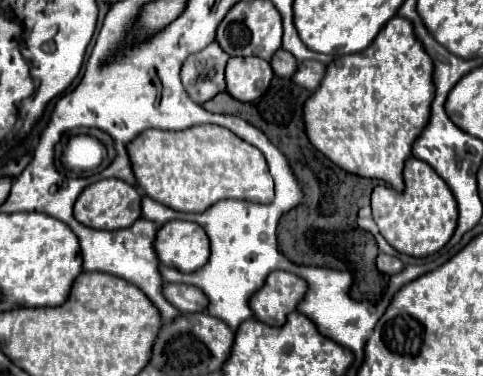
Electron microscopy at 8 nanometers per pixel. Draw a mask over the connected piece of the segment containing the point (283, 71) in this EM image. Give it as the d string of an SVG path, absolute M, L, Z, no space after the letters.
M280 48L280 50L274 52L274 56L270 60L270 66L272 66L272 72L276 76L280 76L280 78L292 78L294 68L296 68L296 60L292 58L290 52L286 52L286 50Z

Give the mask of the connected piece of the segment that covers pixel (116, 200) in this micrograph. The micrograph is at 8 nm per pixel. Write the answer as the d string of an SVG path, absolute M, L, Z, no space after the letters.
M108 178L108 180L100 180L90 184L76 200L74 204L74 218L88 226L88 228L96 228L96 230L120 230L120 228L128 228L134 220L140 218L140 194L134 186L116 180L116 178Z

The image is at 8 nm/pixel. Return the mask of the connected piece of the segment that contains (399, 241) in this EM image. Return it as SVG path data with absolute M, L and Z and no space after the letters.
M410 158L404 166L404 190L376 188L372 192L372 218L386 238L386 242L398 252L410 256L426 256L440 250L456 230L456 200L448 184L422 160Z

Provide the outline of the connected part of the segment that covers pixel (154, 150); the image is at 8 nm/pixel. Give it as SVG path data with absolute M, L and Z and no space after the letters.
M198 124L178 132L164 132L164 130L144 130L128 144L128 156L132 164L132 172L136 176L138 188L144 190L146 196L162 202L164 206L180 212L204 212L218 200L238 198L248 202L268 204L274 198L274 182L268 172L268 164L264 154L254 148L252 144L244 142L242 138L234 136L228 128L216 124Z

